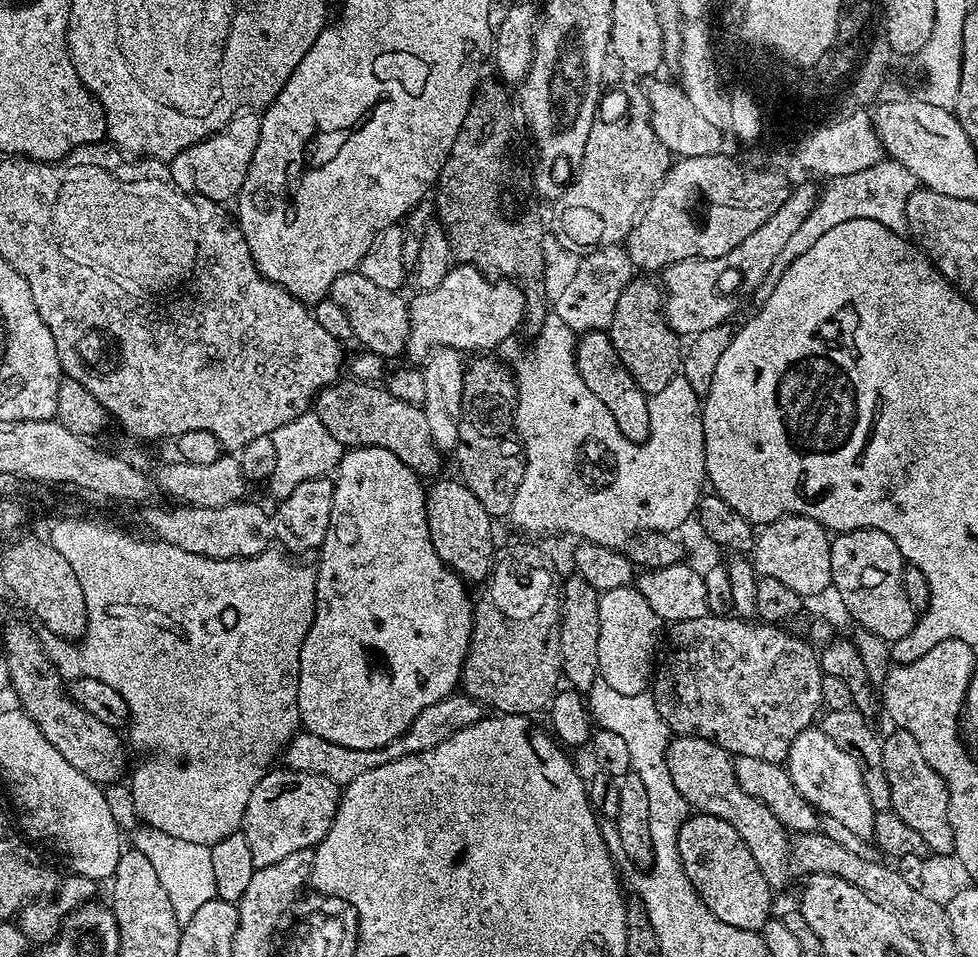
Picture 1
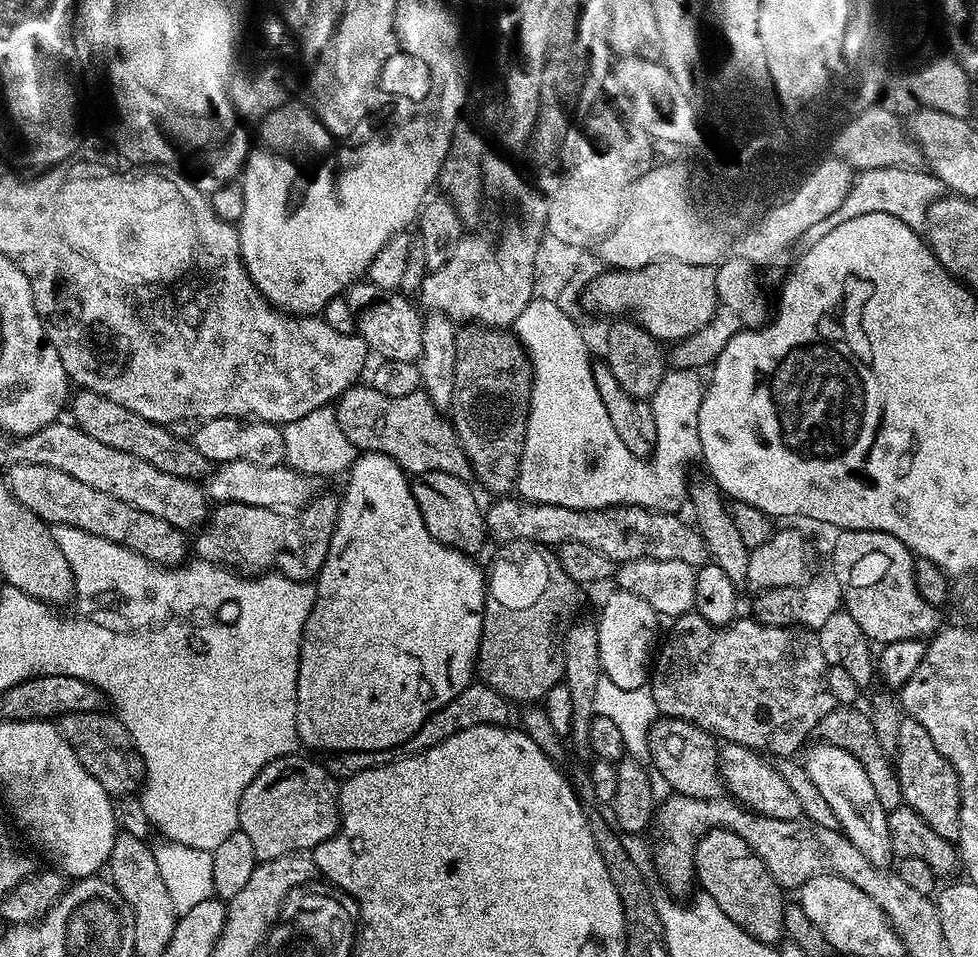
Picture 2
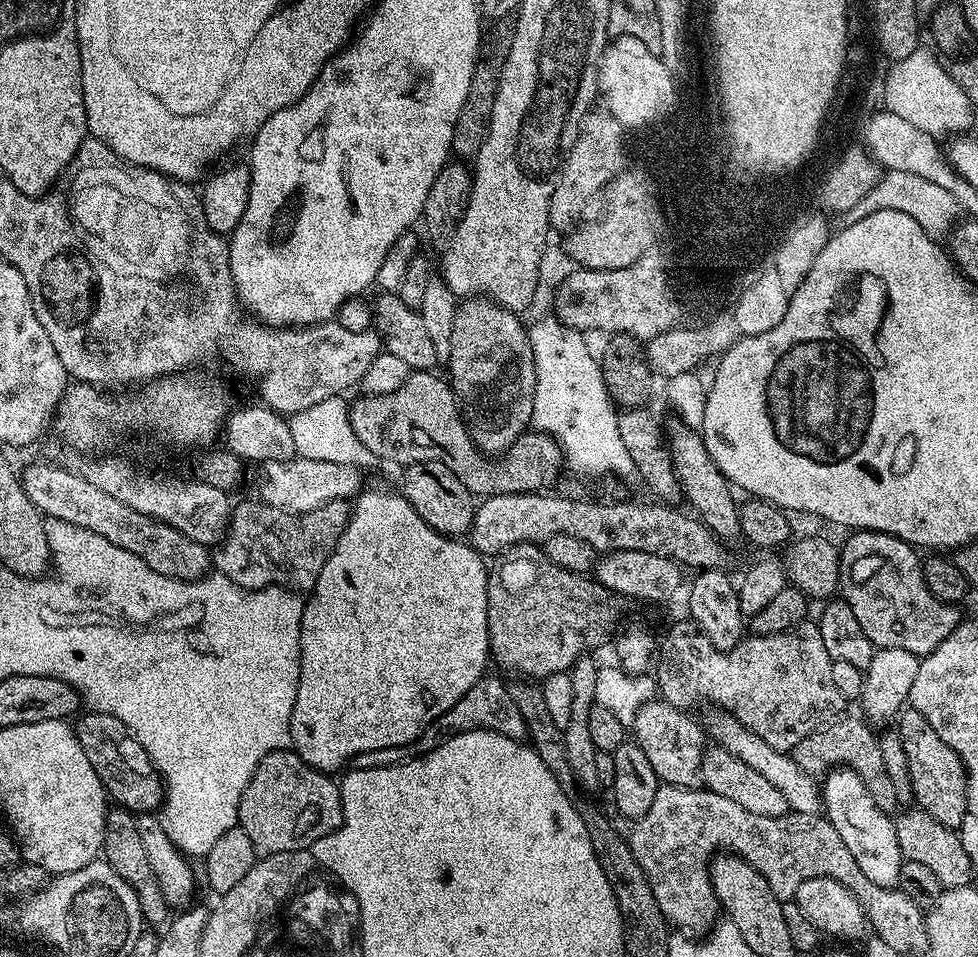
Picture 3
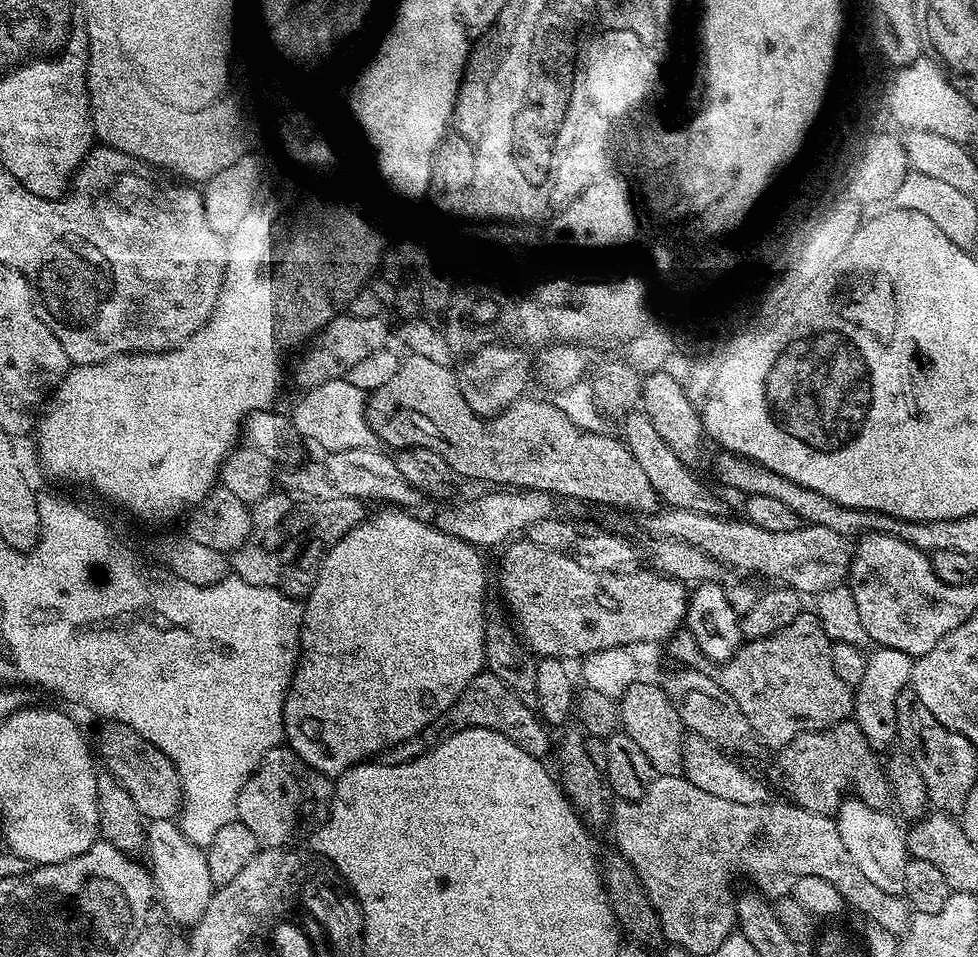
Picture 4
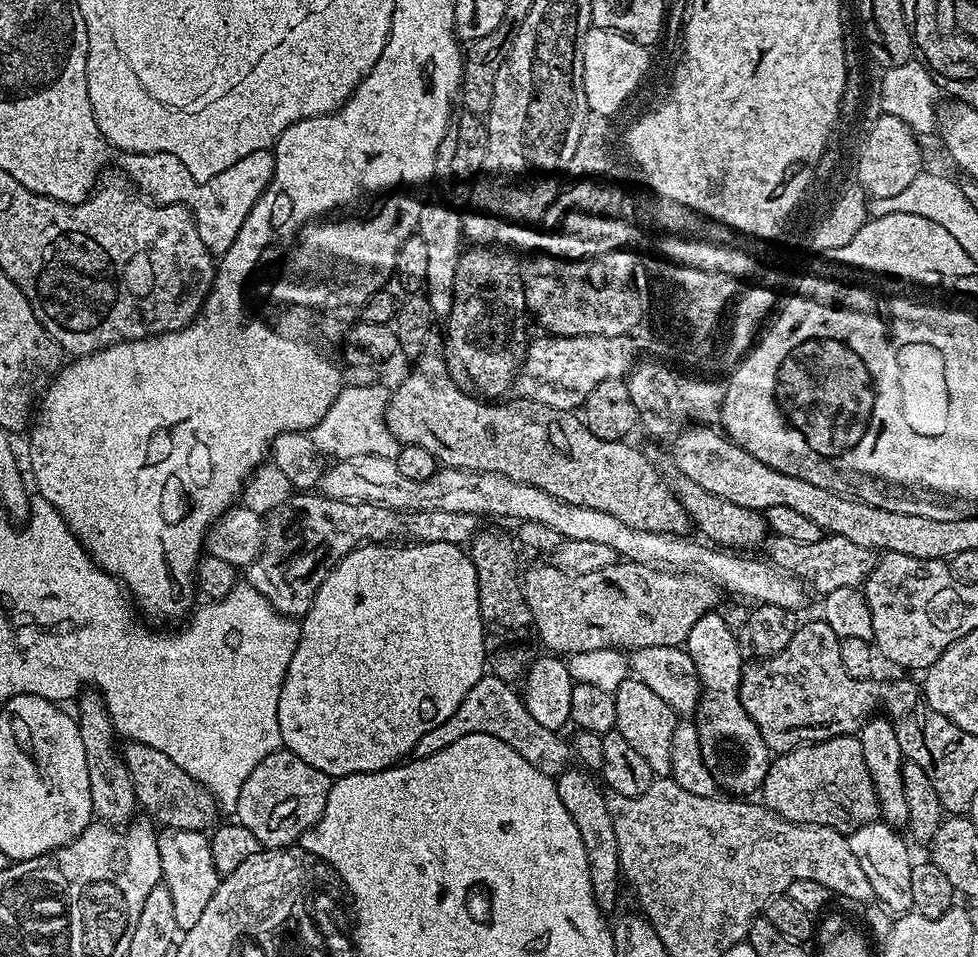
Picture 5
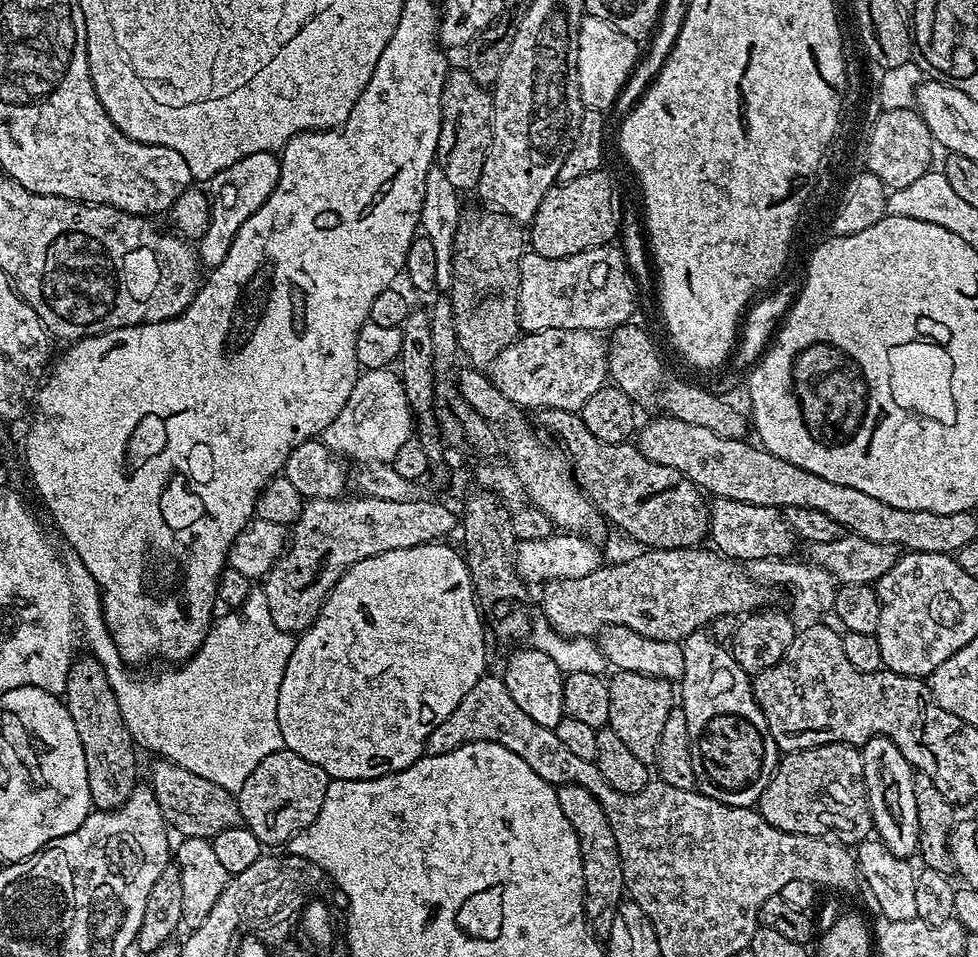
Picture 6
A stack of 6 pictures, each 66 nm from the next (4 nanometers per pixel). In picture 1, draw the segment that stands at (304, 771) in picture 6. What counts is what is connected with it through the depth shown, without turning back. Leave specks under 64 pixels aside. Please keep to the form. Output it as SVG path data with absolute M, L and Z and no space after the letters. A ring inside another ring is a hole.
M276 766L265 772L258 786L254 786L250 802L246 802L246 814L242 825L244 837L250 846L250 858L254 858L256 869L274 866L274 862L282 862L282 858L290 858L290 854L315 849L316 845L326 838L330 826L336 823L340 793L338 785L330 782L330 778L322 778L322 774L299 772L287 766Z

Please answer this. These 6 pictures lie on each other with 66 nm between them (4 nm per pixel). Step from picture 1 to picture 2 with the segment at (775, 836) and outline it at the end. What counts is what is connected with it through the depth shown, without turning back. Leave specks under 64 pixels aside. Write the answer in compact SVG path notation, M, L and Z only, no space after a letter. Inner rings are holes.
M657 719L648 735L648 756L651 767L666 778L669 789L677 796L719 800L725 795L720 776L720 748L717 737L685 720Z

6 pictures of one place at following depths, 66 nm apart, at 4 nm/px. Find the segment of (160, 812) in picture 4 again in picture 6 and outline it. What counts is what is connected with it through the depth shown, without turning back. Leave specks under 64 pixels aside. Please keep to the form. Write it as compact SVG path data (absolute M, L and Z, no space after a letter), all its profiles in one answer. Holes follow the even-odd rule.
M157 759L152 768L150 787L158 806L162 810L162 818L173 833L181 832L181 837L206 839L222 834L222 830L241 827L240 806L233 793L222 790L222 786L214 786L214 782L201 778L198 774L190 774L182 766L173 764L171 760Z

